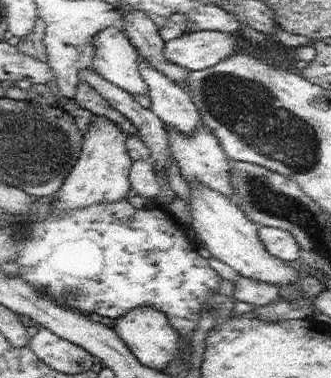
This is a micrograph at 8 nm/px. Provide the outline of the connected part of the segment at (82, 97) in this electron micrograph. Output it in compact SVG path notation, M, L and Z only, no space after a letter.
M79 79L80 82L76 87L76 94L73 100L78 102L82 108L88 109L93 114L107 117L114 123L117 123L122 131L131 136L137 135L137 129L133 123L127 120L122 113L119 113L97 90L94 90L85 80Z

